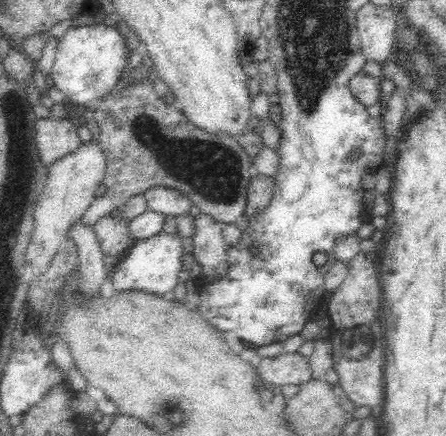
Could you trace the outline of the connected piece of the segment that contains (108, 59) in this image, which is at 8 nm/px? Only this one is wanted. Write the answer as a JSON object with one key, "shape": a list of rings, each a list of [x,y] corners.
{"shape":[[[104,23],[73,26],[60,38],[55,62],[52,66],[52,79],[61,90],[66,102],[87,106],[95,99],[107,97],[116,85],[121,73],[129,68],[126,62],[130,54],[125,39],[114,26]]]}

